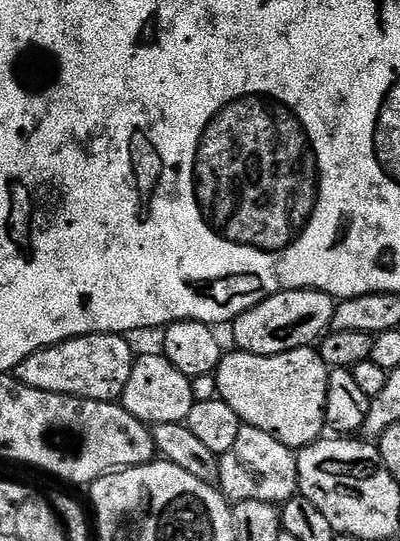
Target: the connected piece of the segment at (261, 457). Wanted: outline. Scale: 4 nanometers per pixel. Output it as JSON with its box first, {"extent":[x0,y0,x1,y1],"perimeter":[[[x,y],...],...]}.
{"extent":[218,428,298,503],"perimeter":[[[242,428],[238,431],[236,444],[230,451],[221,455],[222,471],[218,478],[222,481],[222,490],[234,502],[278,502],[288,503],[296,498],[298,488],[298,459],[295,451],[275,438],[274,435],[253,428]]]}

